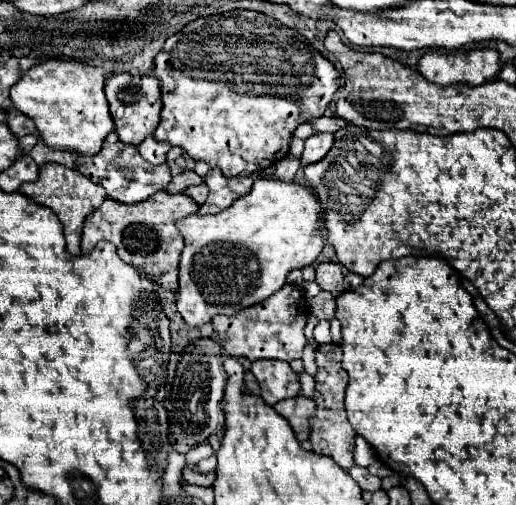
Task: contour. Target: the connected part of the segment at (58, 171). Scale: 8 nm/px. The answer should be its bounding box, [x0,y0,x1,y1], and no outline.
[19,164,107,256]

